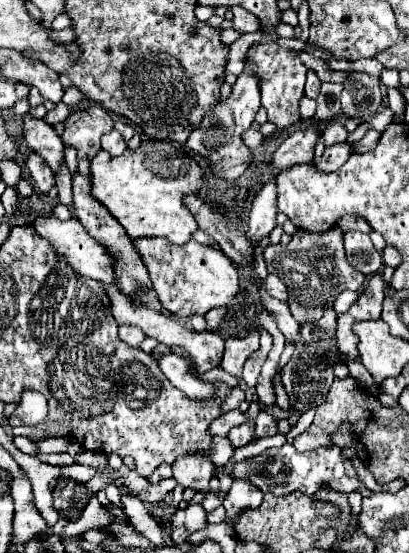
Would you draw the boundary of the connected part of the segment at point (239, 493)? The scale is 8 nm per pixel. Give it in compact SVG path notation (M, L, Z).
M234 481L224 497L222 507L226 509L226 523L236 523L238 515L246 509L254 509L262 503L262 493L248 481Z

